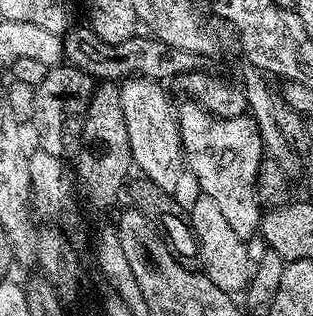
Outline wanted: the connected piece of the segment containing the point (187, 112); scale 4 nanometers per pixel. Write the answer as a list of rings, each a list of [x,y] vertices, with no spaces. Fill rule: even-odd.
[[[183,100],[178,103],[177,117],[179,123],[180,144],[183,146],[183,153],[185,155],[185,166],[191,174],[195,177],[195,182],[200,187],[198,188],[202,194],[209,196],[215,203],[217,203],[217,209],[222,212],[227,221],[233,228],[233,232],[237,232],[237,236],[241,236],[244,240],[251,240],[251,237],[258,235],[261,230],[261,223],[265,210],[260,205],[258,198],[258,169],[261,168],[261,164],[265,157],[265,147],[262,142],[262,132],[258,130],[258,121],[255,118],[251,119],[251,116],[244,116],[241,118],[215,118],[205,108],[201,108],[196,102],[190,100]]]

